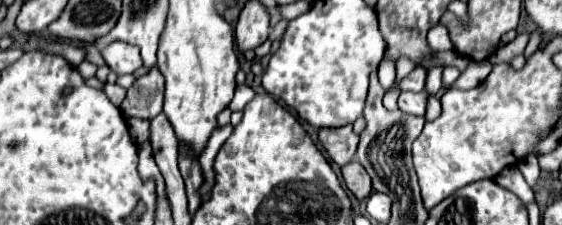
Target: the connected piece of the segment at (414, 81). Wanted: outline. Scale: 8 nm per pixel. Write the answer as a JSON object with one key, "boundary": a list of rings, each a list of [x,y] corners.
{"boundary":[[[416,67],[408,77],[398,81],[396,87],[400,91],[422,91],[424,89],[424,81],[426,81],[426,69],[424,67]]]}

